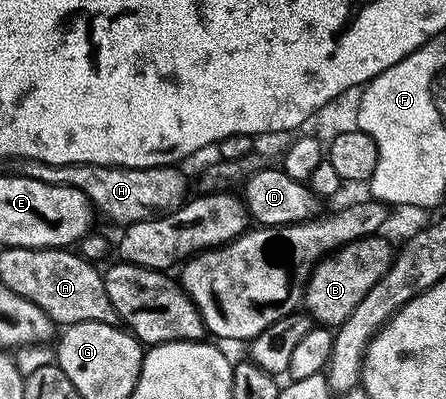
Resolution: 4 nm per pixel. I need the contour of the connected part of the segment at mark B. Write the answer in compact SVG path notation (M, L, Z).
M378 234L356 239L331 252L314 268L306 283L304 307L311 320L336 329L350 316L352 309L368 297L368 289L388 273L395 248Z

